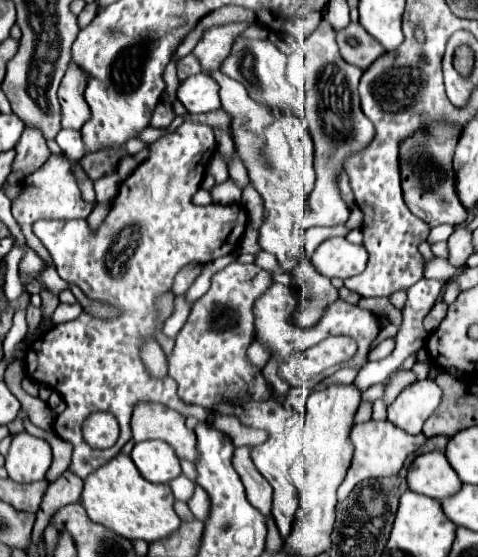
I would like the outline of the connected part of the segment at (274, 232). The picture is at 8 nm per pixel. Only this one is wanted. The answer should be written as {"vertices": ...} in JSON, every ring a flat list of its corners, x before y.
{"vertices":[[212,70,210,76,220,86,222,110,226,110,232,118,232,134,238,158,248,170,250,184,264,198,266,210,258,244,262,250,268,250,278,258,278,266,282,272,292,272,298,266,298,260,302,258,300,244,294,240,296,234,300,234,308,196,314,188,314,168,312,168,314,148,310,132,306,130,304,122,294,114,268,110,260,102,252,100,246,88,240,86,240,82,232,80,220,70]]}

